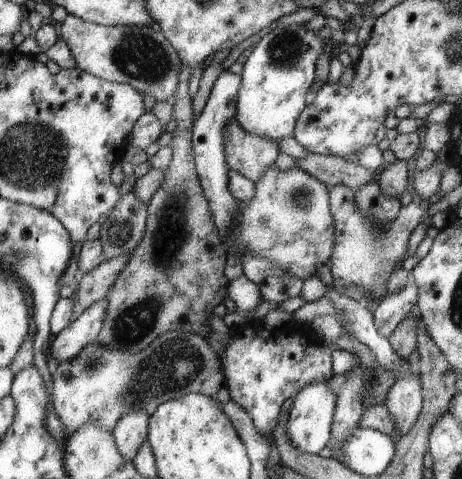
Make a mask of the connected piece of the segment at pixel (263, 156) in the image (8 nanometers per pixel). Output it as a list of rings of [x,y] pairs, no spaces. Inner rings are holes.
[[[235,118],[227,124],[225,136],[227,163],[231,171],[242,173],[256,182],[274,166],[279,153],[279,144],[274,139],[247,133]]]

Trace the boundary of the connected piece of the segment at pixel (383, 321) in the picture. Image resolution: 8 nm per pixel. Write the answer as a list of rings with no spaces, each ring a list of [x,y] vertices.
[[[412,282],[412,287],[406,287],[401,292],[386,294],[374,311],[376,328],[387,339],[394,329],[411,313],[416,312],[418,287]]]

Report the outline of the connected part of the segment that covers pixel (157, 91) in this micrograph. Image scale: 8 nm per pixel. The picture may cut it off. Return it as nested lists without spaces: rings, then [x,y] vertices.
[[[66,15],[60,24],[60,35],[73,54],[76,67],[101,79],[133,86],[156,100],[170,101],[178,90],[179,68],[183,66],[178,50],[154,26],[97,25]]]

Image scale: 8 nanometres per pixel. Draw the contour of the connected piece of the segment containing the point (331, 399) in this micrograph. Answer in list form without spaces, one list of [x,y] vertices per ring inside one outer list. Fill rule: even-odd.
[[[312,383],[308,387],[304,387],[296,396],[296,400],[293,400],[292,408],[287,413],[287,435],[290,442],[299,448],[300,452],[318,455],[318,452],[331,442],[331,428],[334,426],[337,402],[336,393],[330,391],[327,383]]]

